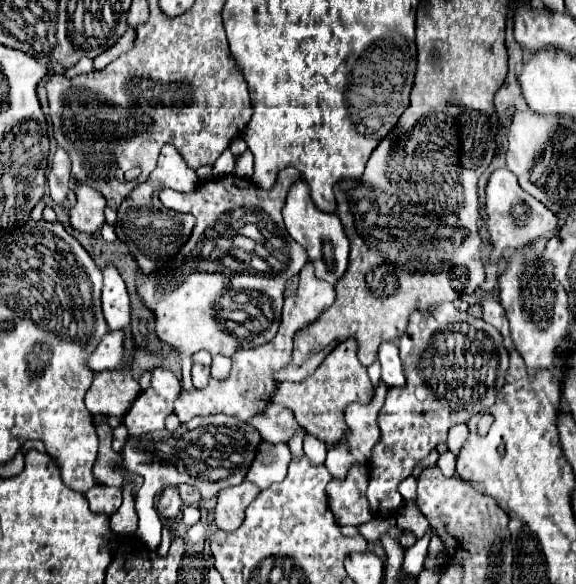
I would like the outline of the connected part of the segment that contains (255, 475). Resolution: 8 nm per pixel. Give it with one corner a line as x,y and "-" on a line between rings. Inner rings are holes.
261,440
261,446
257,446
255,458
245,478
257,484
259,488
269,488
275,482
285,480
289,462
291,462
291,452
285,442
271,444
267,440

